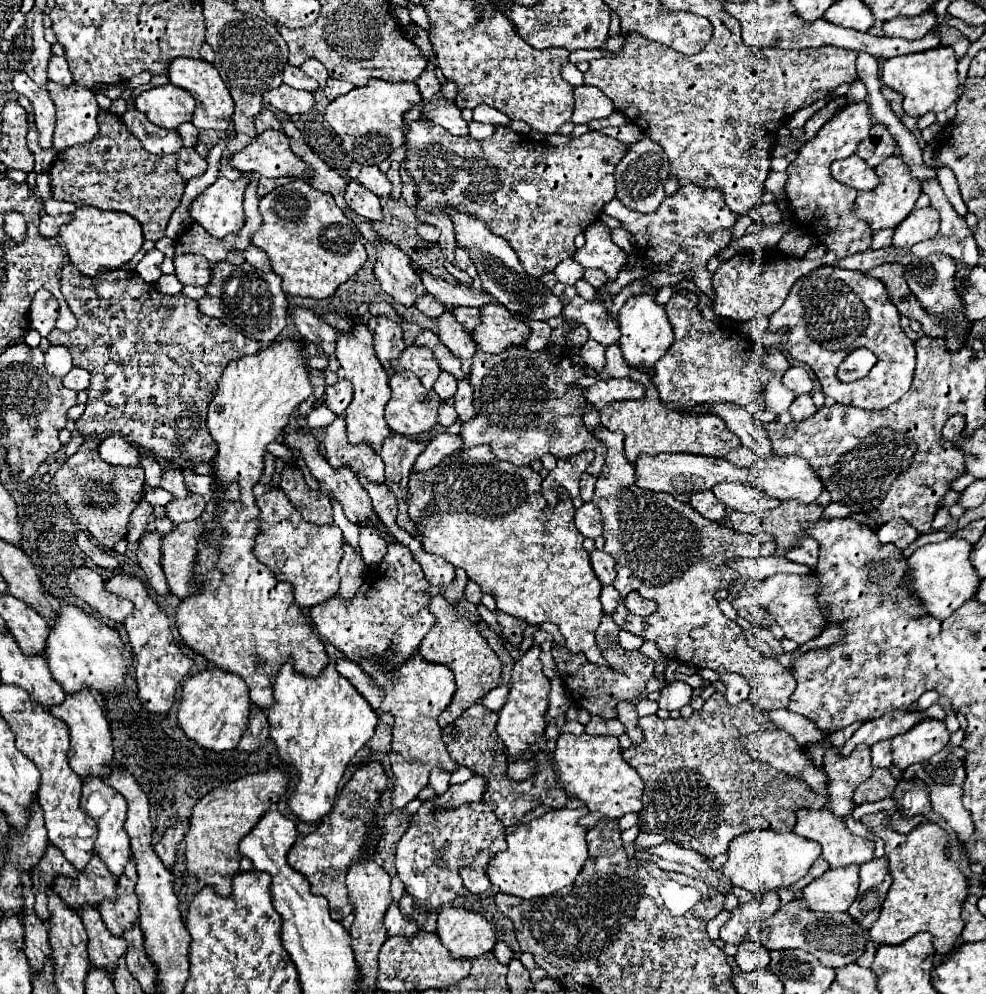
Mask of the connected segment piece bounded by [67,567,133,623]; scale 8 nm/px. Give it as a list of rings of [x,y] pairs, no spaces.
[[[89,567],[73,569],[67,585],[75,597],[85,601],[89,607],[99,611],[107,619],[123,623],[133,613],[133,605],[127,599],[105,591],[103,577]]]

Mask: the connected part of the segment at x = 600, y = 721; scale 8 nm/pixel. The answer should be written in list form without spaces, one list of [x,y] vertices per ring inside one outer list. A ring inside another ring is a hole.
[[[591,717],[591,721],[585,725],[585,733],[591,735],[615,735],[621,737],[625,733],[623,723],[619,719],[603,719],[603,717]]]

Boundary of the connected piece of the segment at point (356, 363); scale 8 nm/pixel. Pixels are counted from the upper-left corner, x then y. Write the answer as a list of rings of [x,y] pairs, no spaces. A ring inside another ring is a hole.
[[[351,317],[349,329],[347,331],[339,331],[339,339],[337,339],[337,359],[345,371],[345,377],[353,383],[353,401],[345,411],[345,421],[347,421],[347,435],[351,443],[359,443],[359,441],[367,441],[371,443],[371,447],[379,453],[381,451],[381,443],[383,439],[391,433],[385,417],[383,417],[383,405],[387,405],[389,401],[389,377],[385,373],[385,369],[381,367],[375,349],[373,349],[373,333],[369,331],[369,327],[359,319],[359,317]]]

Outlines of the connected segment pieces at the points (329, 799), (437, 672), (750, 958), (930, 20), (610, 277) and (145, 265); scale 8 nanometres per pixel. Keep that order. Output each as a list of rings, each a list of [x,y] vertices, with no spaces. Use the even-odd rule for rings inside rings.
[[[285,663],[273,685],[273,697],[275,703],[267,713],[271,739],[281,759],[299,773],[287,805],[299,821],[317,823],[333,809],[343,771],[351,757],[371,739],[379,717],[357,689],[335,671],[335,665],[327,665],[317,679],[309,679],[293,671],[291,663]]]
[[[413,655],[413,659],[409,659],[409,663],[405,663],[399,671],[395,671],[395,675],[379,671],[375,663],[361,663],[361,667],[383,691],[383,701],[377,713],[391,713],[395,717],[389,753],[389,765],[393,773],[391,803],[393,809],[405,809],[407,803],[417,799],[419,791],[427,787],[431,769],[437,767],[453,771],[457,767],[447,755],[447,749],[443,747],[441,727],[437,723],[439,713],[447,707],[451,695],[455,693],[455,679],[447,667],[437,663],[425,663],[423,659],[419,659],[419,655]]]
[[[743,941],[739,945],[735,961],[745,973],[755,971],[755,969],[765,969],[769,965],[769,949],[765,949],[763,945],[755,941]]]
[[[925,11],[915,19],[899,17],[883,23],[883,33],[887,37],[901,37],[901,39],[921,39],[927,31],[935,27],[935,11]]]
[[[601,221],[591,223],[585,229],[587,243],[577,249],[573,259],[585,267],[601,269],[607,275],[607,281],[615,281],[617,273],[625,265],[625,253],[611,241],[611,229]]]
[[[151,249],[145,253],[145,257],[137,263],[135,271],[147,281],[147,283],[155,283],[161,277],[161,261],[163,261],[163,253],[159,249]]]

